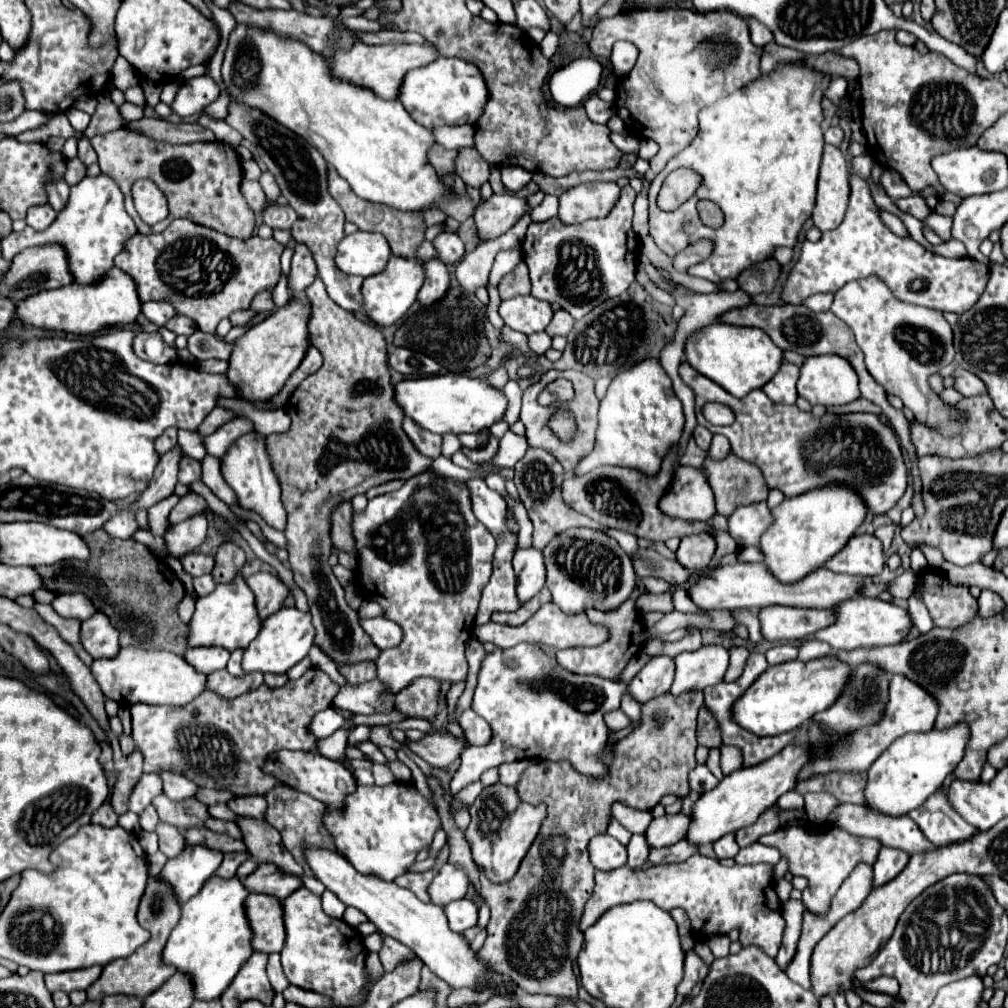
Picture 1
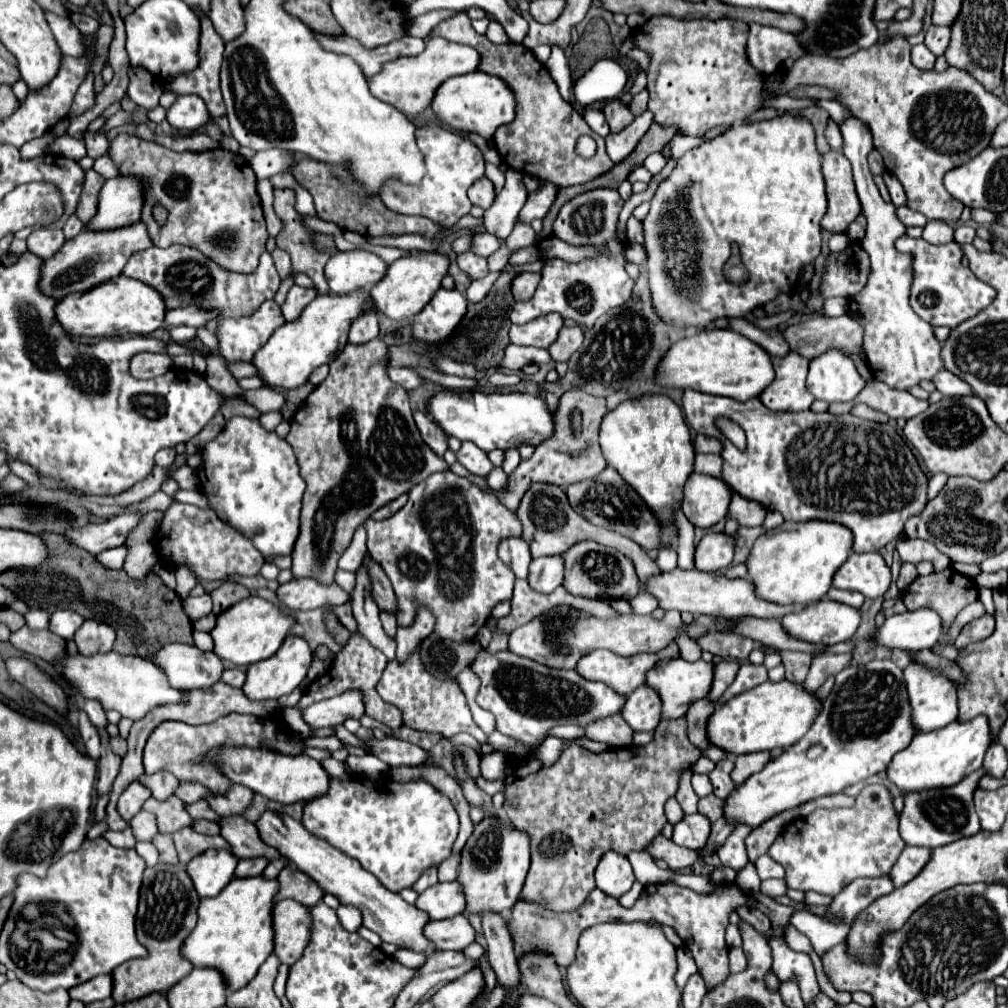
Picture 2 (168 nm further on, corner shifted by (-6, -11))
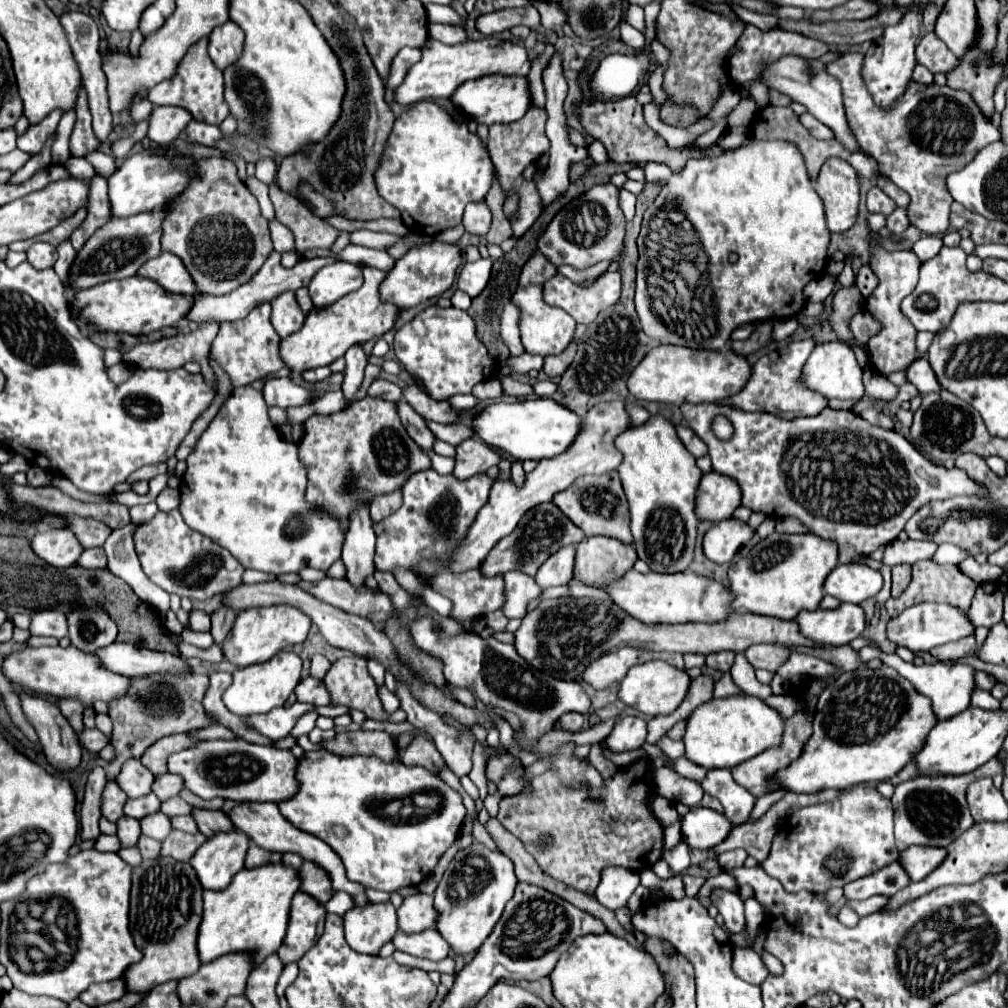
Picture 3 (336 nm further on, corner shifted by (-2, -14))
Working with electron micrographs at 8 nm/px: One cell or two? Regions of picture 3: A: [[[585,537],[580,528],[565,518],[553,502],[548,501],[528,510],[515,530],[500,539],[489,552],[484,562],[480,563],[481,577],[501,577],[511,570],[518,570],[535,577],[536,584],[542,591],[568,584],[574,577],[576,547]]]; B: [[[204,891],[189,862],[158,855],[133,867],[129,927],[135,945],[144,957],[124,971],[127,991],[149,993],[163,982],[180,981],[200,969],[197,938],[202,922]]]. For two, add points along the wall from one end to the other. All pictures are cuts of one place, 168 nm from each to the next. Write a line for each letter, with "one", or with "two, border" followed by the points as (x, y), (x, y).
A: two, border (576, 545), (568, 543), (560, 547), (537, 570), (535, 576)
B: one

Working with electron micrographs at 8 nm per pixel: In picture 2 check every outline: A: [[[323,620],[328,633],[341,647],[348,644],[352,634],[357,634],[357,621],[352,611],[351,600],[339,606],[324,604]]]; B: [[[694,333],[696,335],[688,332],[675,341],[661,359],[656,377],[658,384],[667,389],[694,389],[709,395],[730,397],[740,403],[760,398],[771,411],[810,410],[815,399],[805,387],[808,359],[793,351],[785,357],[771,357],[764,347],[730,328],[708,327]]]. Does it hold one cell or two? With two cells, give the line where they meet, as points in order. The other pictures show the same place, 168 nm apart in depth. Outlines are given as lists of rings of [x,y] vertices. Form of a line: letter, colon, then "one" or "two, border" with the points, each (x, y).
A: two, border (333, 606), (332, 610), (335, 616), (352, 633)
B: two, border (772, 357), (774, 377), (761, 391), (760, 397)

